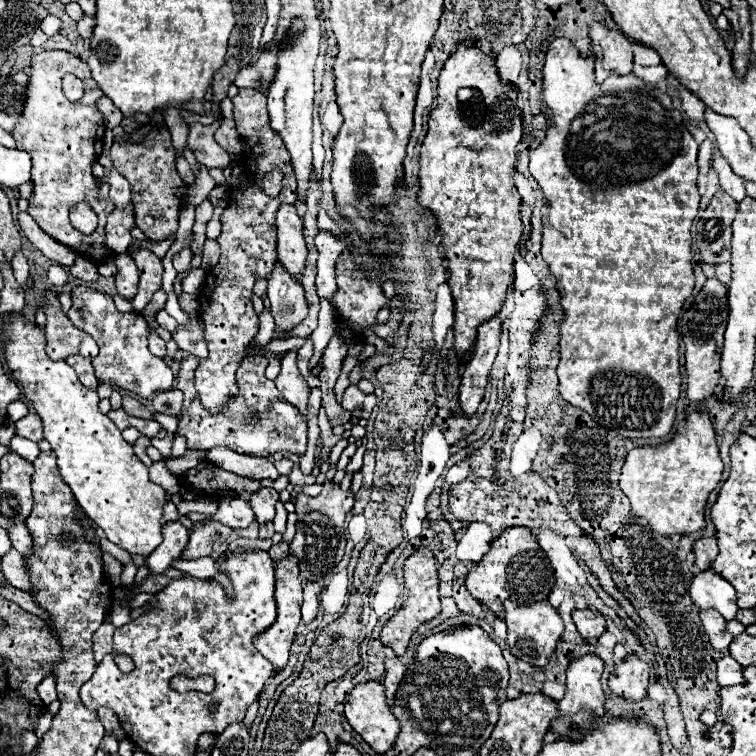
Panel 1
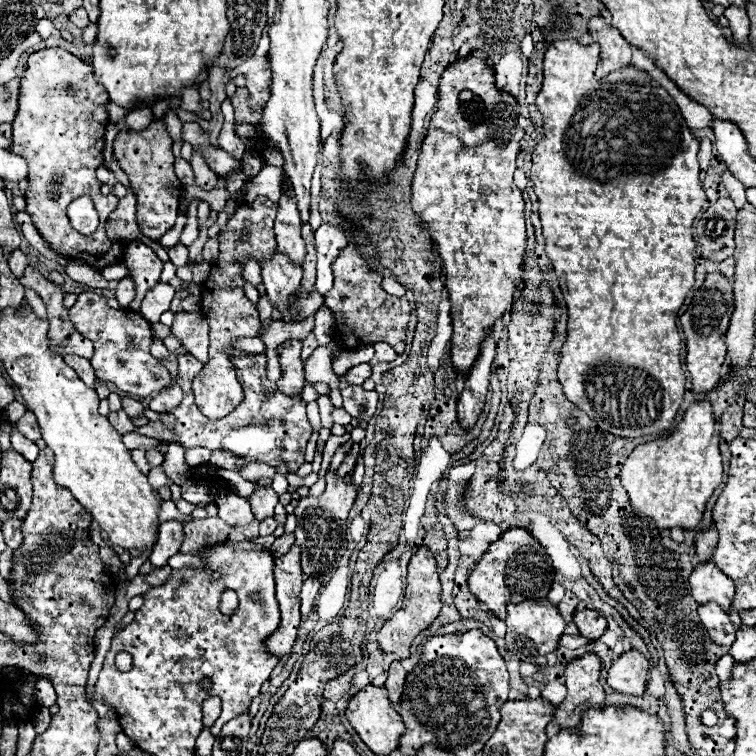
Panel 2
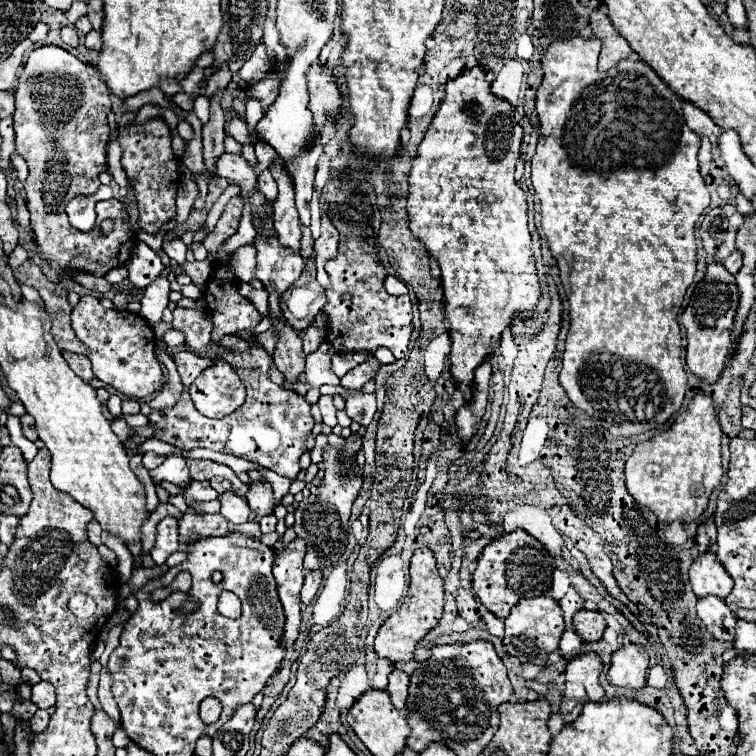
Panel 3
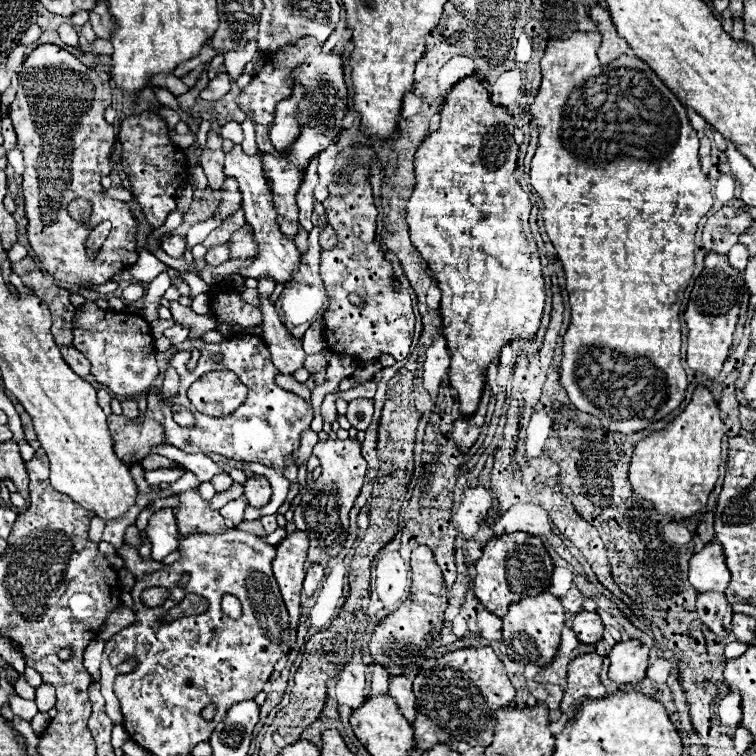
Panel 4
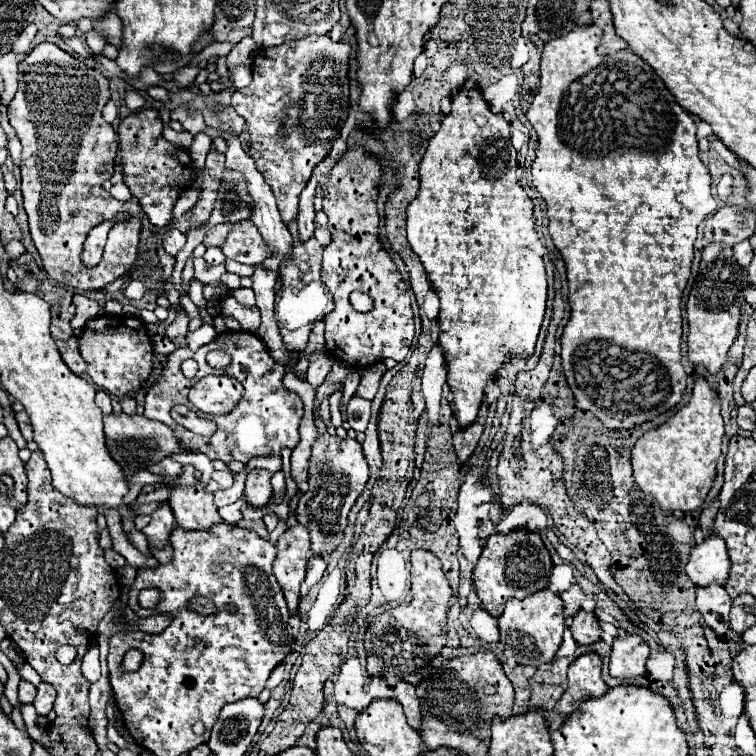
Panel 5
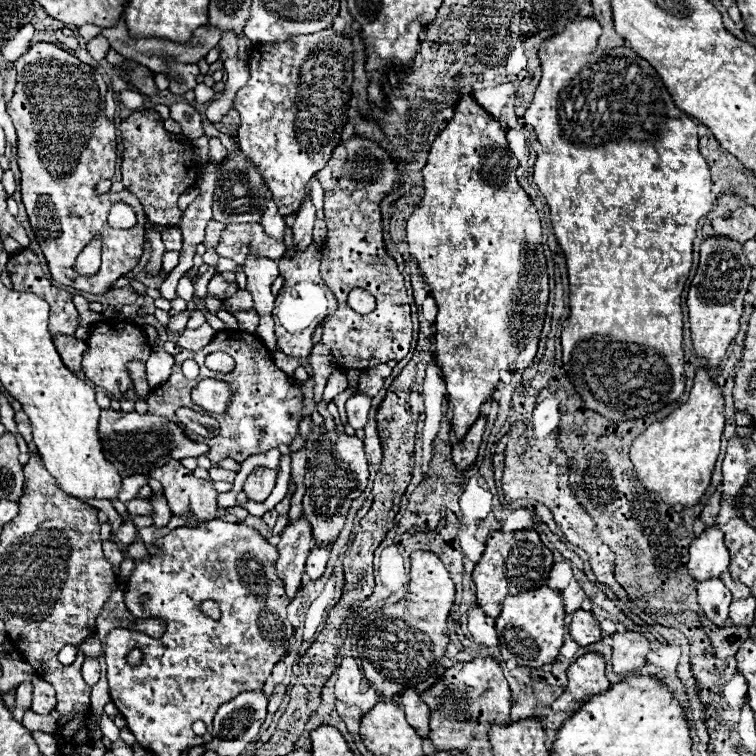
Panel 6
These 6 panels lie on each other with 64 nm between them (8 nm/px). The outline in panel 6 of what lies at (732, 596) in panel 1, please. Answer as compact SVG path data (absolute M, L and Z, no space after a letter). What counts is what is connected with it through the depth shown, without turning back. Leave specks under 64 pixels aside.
M716 526L706 528L690 544L688 572L696 580L708 580L720 576L728 568L730 554L724 546L724 534Z

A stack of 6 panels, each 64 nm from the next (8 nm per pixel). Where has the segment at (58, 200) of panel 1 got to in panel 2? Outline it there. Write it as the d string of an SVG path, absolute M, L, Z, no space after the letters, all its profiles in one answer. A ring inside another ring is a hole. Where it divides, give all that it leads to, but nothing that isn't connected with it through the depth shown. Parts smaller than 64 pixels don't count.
M42 48L28 58L24 76L20 78L18 112L12 122L12 152L28 160L26 208L36 230L54 252L70 260L84 262L98 272L114 262L120 264L124 254L120 244L116 244L114 252L114 242L104 232L104 222L108 214L116 210L118 198L102 196L100 180L96 178L96 170L104 166L102 150L108 126L106 102L108 92L94 80L94 68L90 64L82 62L64 48ZM68 86L74 86L76 94L68 94ZM78 196L90 196L100 214L100 226L90 236L76 232L68 224L66 206Z

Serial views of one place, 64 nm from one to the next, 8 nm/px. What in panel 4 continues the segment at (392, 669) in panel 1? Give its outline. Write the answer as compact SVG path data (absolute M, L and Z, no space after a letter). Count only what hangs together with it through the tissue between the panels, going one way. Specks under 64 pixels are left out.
M396 676L390 680L390 692L392 698L396 698L400 712L408 718L408 722L412 724L416 718L416 698L412 694L412 682L406 676Z

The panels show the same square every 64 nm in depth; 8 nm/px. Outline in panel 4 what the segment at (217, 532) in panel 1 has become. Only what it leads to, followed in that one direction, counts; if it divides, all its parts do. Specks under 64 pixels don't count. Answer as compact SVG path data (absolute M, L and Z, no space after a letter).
M188 490L178 494L180 504L176 510L176 524L182 534L196 532L222 532L226 530L224 518L210 506L210 500L204 500L198 490Z

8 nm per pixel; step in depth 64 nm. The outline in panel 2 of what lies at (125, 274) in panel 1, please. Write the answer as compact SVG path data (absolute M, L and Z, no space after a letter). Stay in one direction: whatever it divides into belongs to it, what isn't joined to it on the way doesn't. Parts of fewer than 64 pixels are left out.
M126 276L124 280L120 280L118 288L116 288L116 300L120 302L122 308L128 308L128 304L134 300L136 290L134 290L134 282L130 276Z

